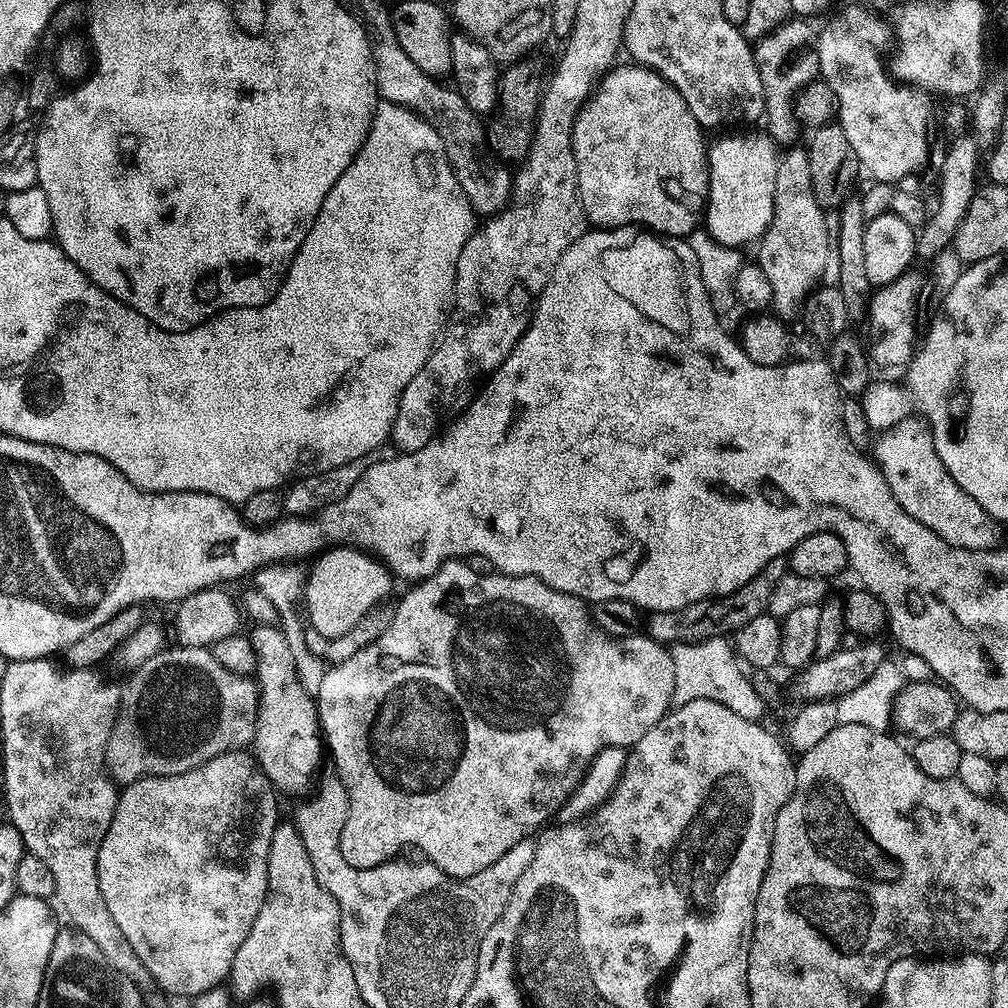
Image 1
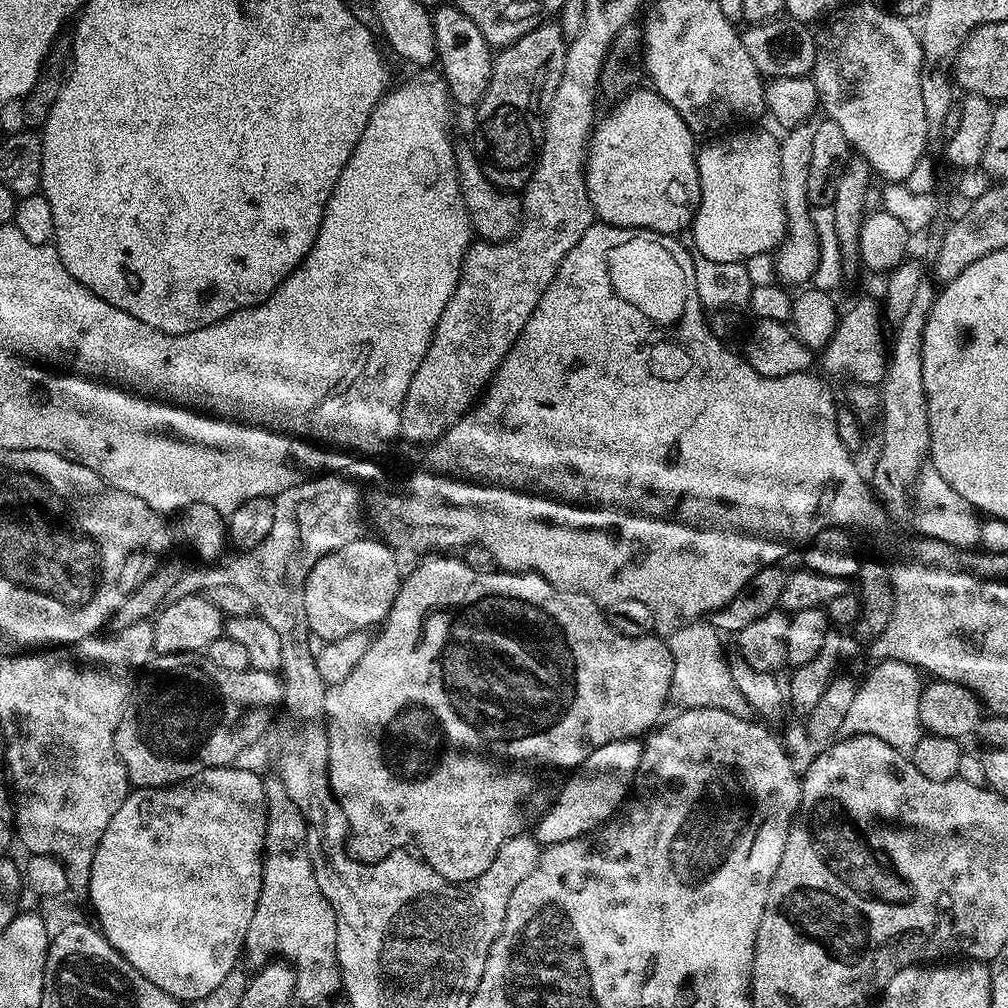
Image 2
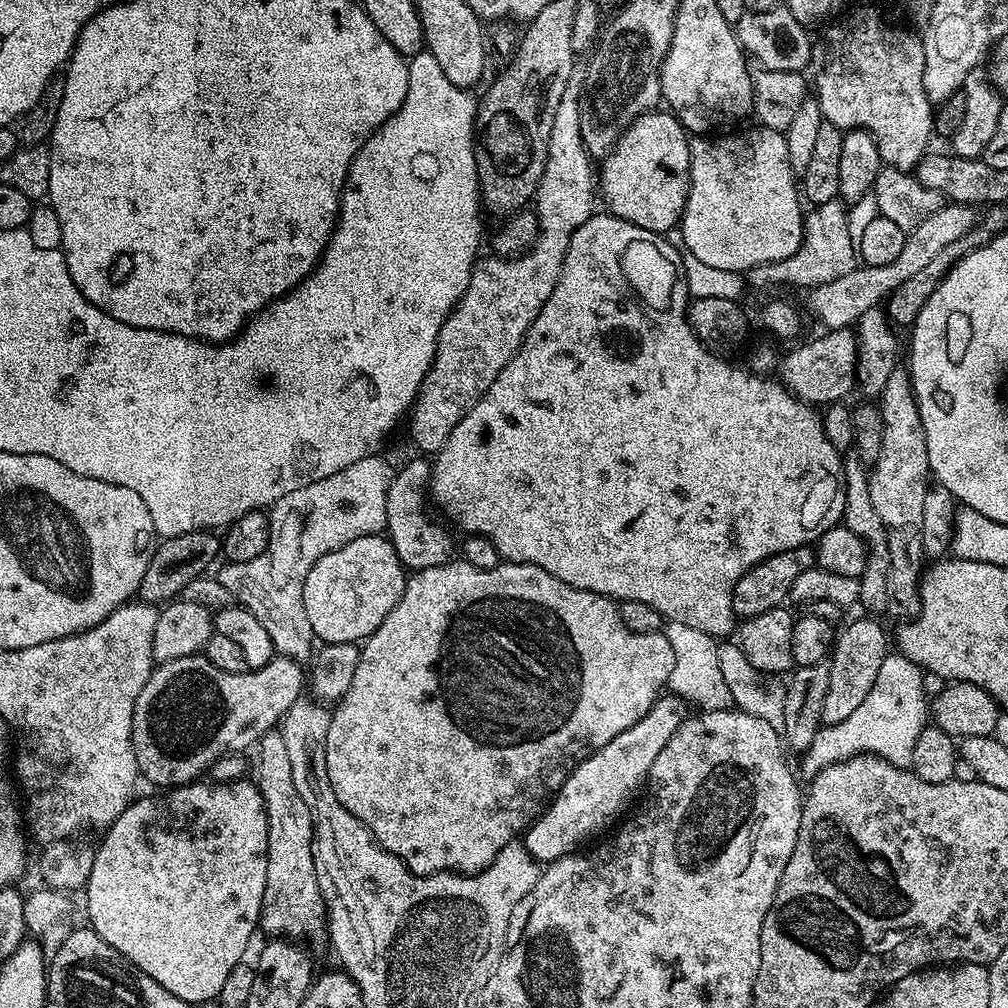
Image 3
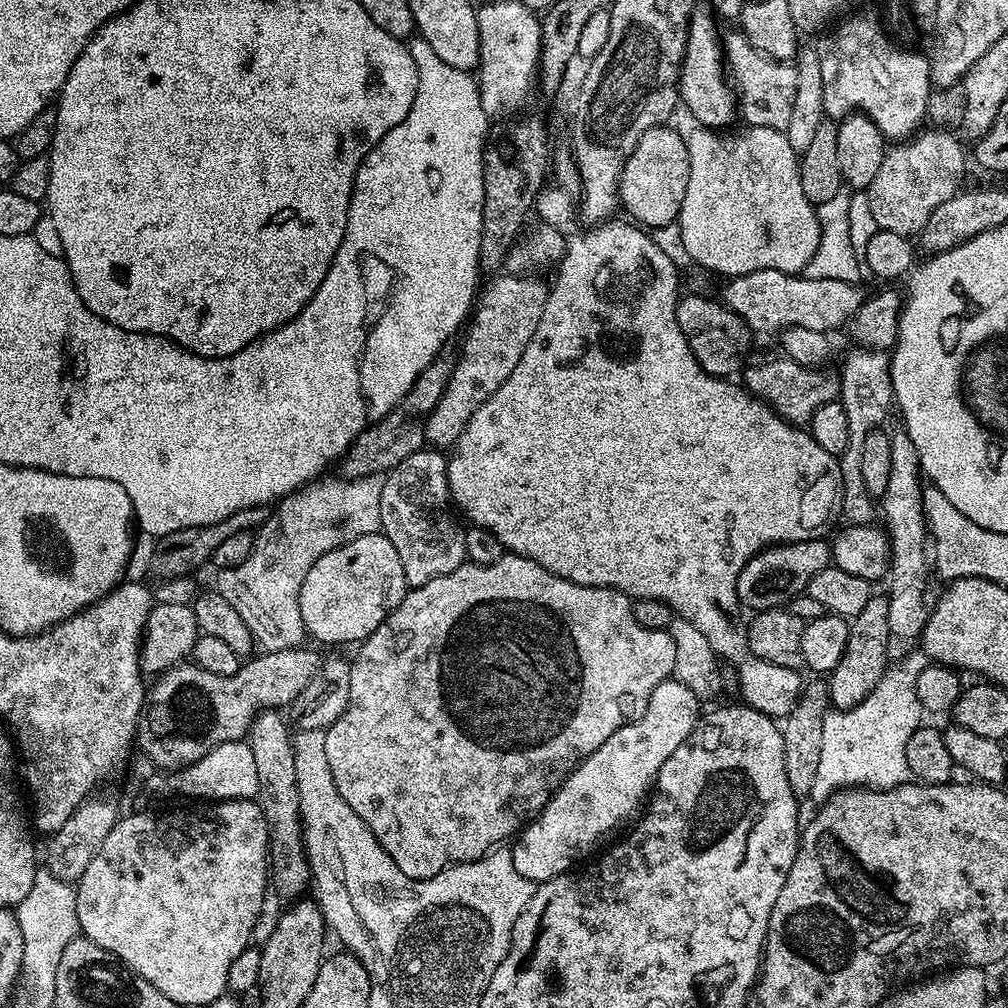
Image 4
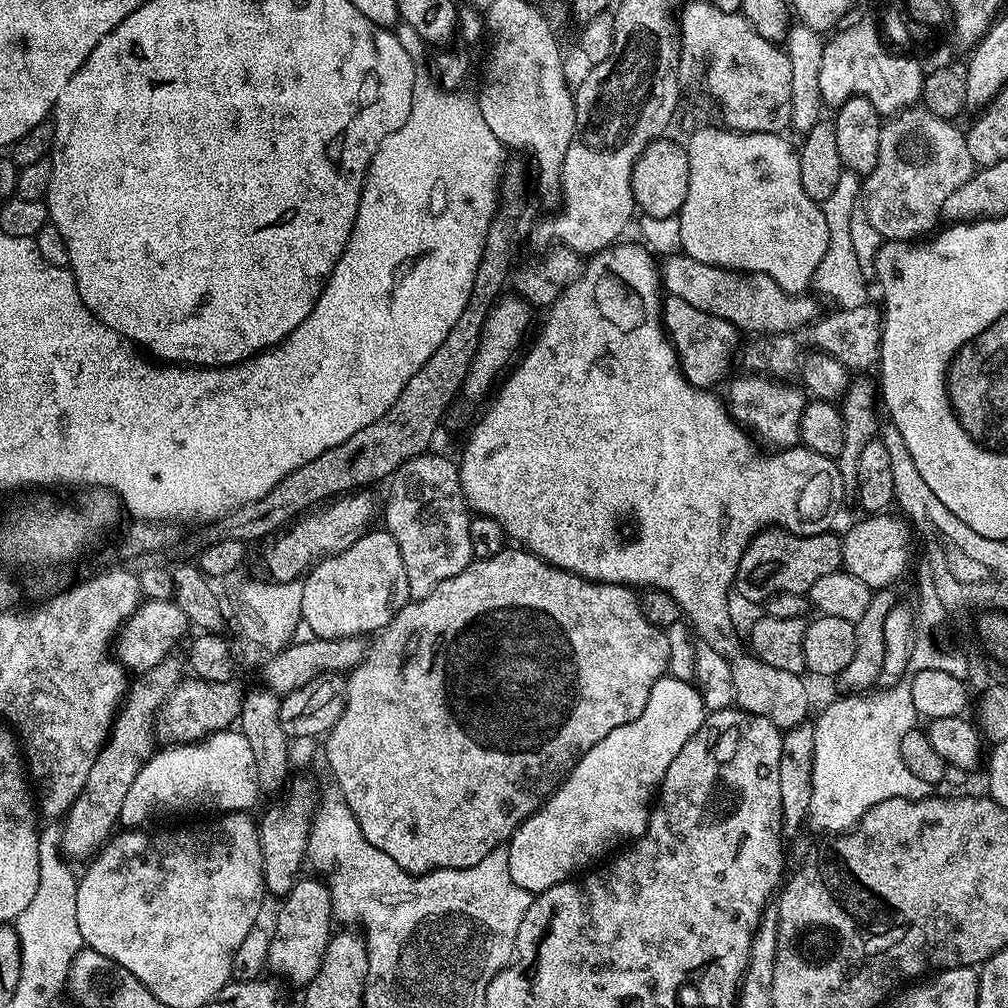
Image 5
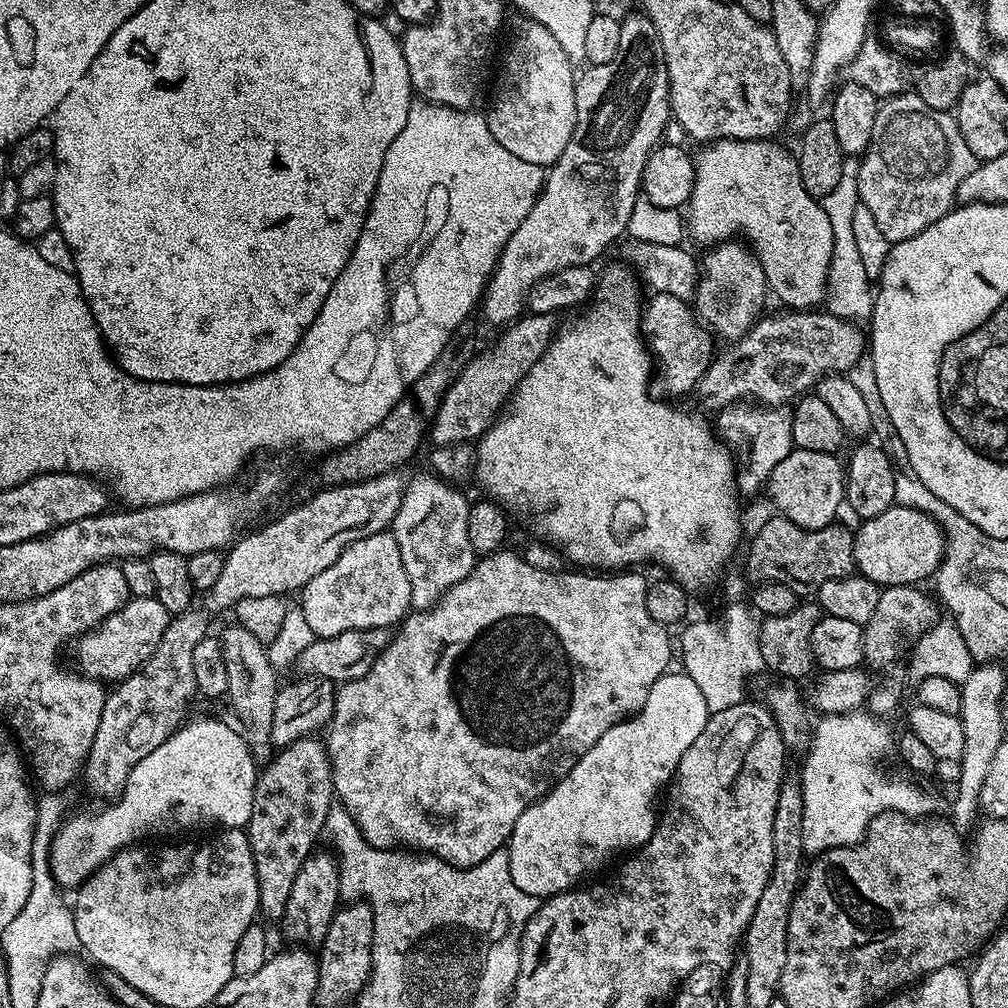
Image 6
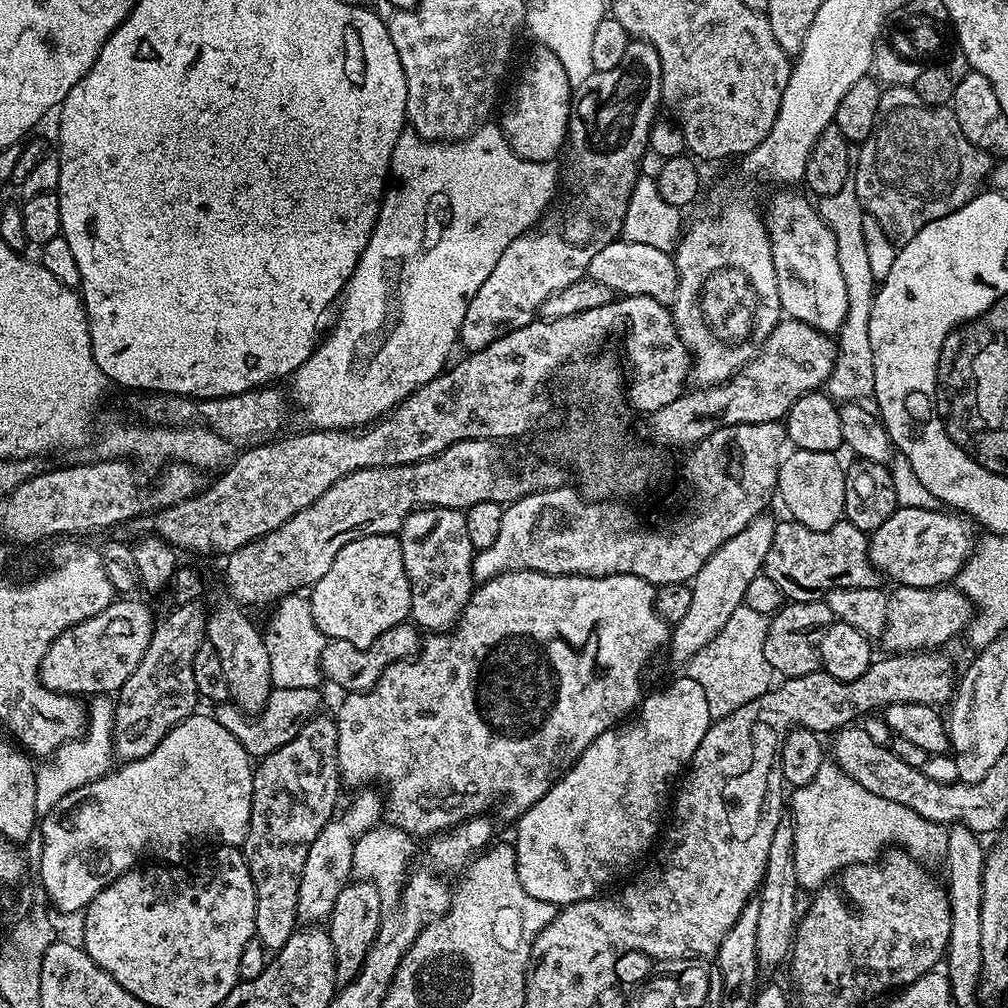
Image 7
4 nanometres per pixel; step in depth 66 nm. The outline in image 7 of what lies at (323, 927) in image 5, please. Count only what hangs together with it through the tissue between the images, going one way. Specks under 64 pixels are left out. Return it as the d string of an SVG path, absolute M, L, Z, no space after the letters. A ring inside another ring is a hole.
M360 790L348 805L341 807L331 820L322 826L318 838L310 846L310 854L306 854L306 866L302 866L302 880L298 882L297 921L308 926L316 926L327 921L334 910L334 901L342 894L345 884L353 879L352 862L354 846L362 834L377 827L382 820L382 800L372 790Z

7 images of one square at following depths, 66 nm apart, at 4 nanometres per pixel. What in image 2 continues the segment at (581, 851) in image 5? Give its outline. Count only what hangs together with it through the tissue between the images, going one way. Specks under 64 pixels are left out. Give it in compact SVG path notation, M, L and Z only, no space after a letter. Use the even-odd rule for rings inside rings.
M636 738L615 740L598 750L594 750L594 754L590 754L590 758L586 758L586 762L569 776L567 782L564 783L564 789L560 791L555 802L548 807L546 814L536 821L534 825L536 841L542 846L557 844L558 842L570 842L570 838L585 836L587 832L592 832L595 828L605 824L611 816L615 816L620 811L629 795L630 785L633 783L637 770L640 769L640 760L643 757L644 744Z

